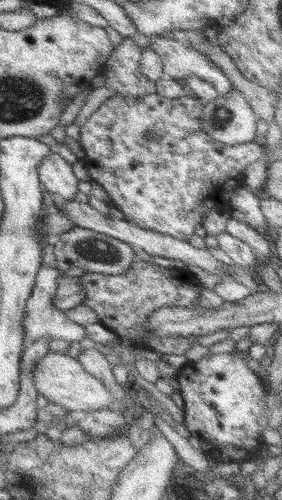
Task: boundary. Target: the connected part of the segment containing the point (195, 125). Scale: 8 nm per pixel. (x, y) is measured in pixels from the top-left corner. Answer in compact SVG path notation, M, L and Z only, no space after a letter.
M155 93L137 98L111 95L80 127L78 144L84 153L84 168L103 187L111 200L110 206L119 210L127 223L187 241L209 210L230 212L229 197L243 183L245 166L263 156L264 145L255 140L227 146L209 139L201 131L201 108L199 100L188 96L168 99Z

